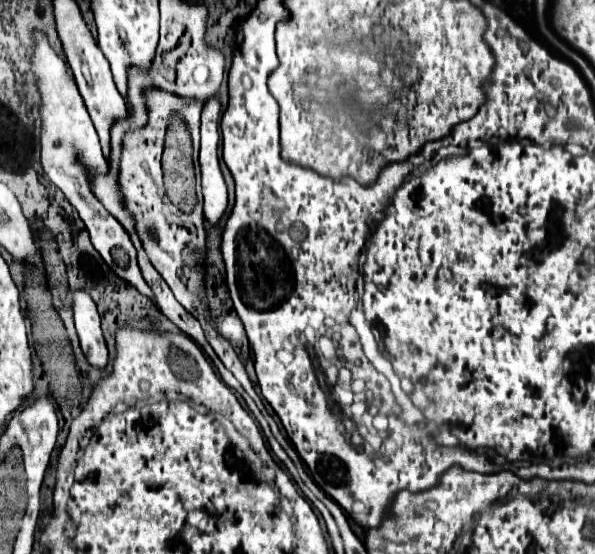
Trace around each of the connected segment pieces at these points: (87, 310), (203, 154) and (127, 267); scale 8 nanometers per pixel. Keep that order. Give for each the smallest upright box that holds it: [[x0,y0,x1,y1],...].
[[72,290,108,368],[200,94,226,224],[32,30,152,298]]

